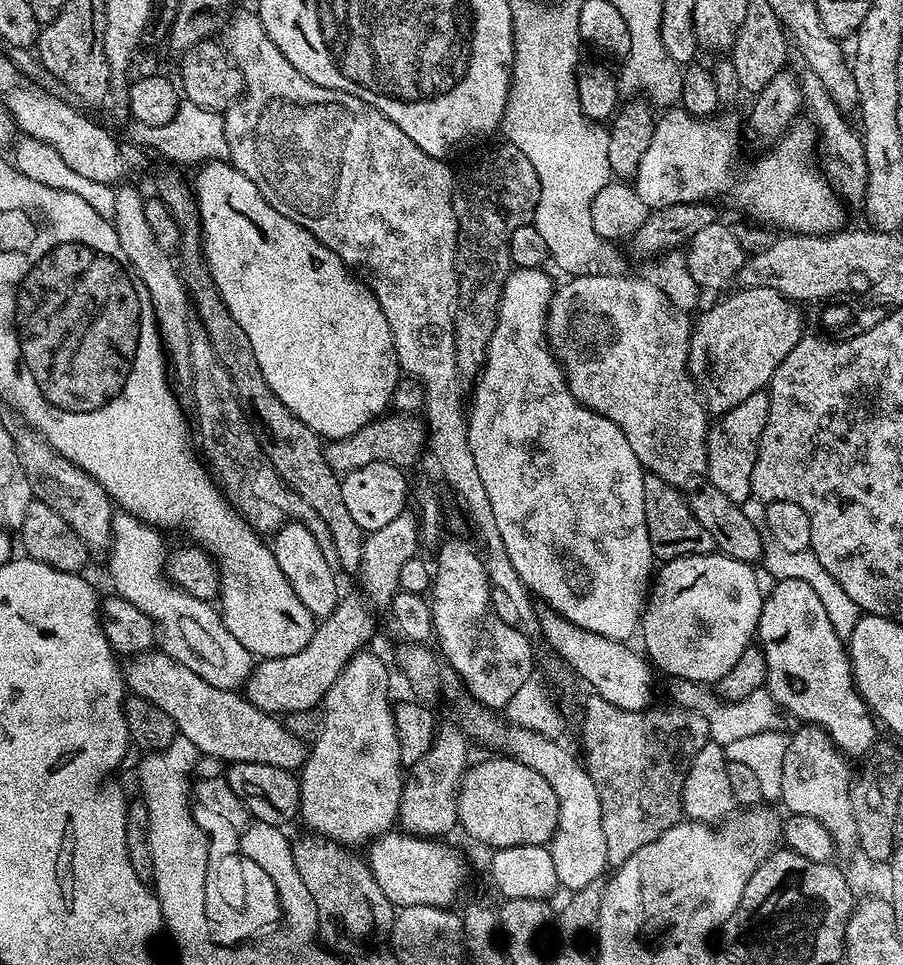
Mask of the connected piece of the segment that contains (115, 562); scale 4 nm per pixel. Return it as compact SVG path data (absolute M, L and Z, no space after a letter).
M120 510L113 515L112 543L106 559L116 587L113 588L115 595L126 598L130 606L138 606L152 620L159 647L170 658L186 666L186 670L194 670L210 686L239 689L252 675L252 653L226 630L219 611L209 601L186 594L166 582L166 547L159 535L163 536L153 525L143 524L129 512Z

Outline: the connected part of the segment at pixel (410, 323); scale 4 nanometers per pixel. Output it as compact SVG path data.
M255 11L238 13L226 28L227 24L223 29L222 47L244 75L244 91L240 99L223 113L227 159L246 174L254 186L258 186L262 198L266 198L278 214L286 214L290 222L298 222L298 226L310 230L318 242L325 244L331 252L338 254L341 262L355 270L378 298L388 319L400 371L413 376L424 390L422 412L430 437L430 456L432 452L445 482L464 506L480 539L484 569L492 584L494 610L502 622L522 632L535 633L538 610L532 606L533 597L522 578L518 578L510 554L506 554L502 534L498 534L498 522L494 522L494 510L490 510L490 497L486 494L486 486L482 486L478 466L474 466L474 454L470 454L466 412L460 409L460 396L456 393L458 377L452 314L458 294L458 222L452 205L453 169L448 169L444 160L426 154L422 146L414 146L414 142L410 142L386 114L362 102L360 96L318 86L294 70L286 54L282 54L282 50L274 46L270 34L266 34L266 26L262 26Z

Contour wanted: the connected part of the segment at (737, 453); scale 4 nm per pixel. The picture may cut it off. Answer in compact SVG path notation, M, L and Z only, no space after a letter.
M767 391L755 392L746 398L746 402L738 402L734 410L719 417L717 426L708 430L708 471L706 480L711 487L722 490L730 502L741 505L752 495L752 475L754 462L758 454L758 446L762 438L762 430L766 430L766 418L770 418L770 398Z

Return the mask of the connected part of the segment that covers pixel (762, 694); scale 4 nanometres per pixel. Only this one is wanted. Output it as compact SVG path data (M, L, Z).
M673 679L668 692L672 695L671 703L677 708L689 708L695 712L700 712L702 718L710 726L710 740L714 744L726 745L730 742L741 741L742 738L753 737L754 734L763 732L775 732L781 727L780 716L782 709L764 688L754 690L746 694L741 700L729 700L722 702L721 697L715 691L707 692L703 683L694 680Z

